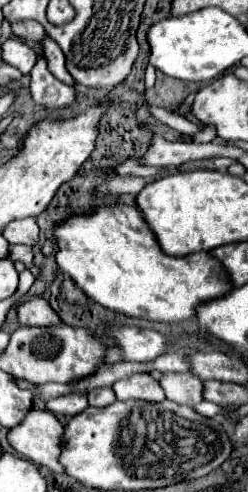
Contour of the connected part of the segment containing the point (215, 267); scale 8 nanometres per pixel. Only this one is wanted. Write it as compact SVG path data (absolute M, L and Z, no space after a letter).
M126 203L100 205L92 213L70 215L54 227L56 263L102 307L150 321L194 319L196 305L232 289L226 269L210 253L170 257L160 251L140 211Z

